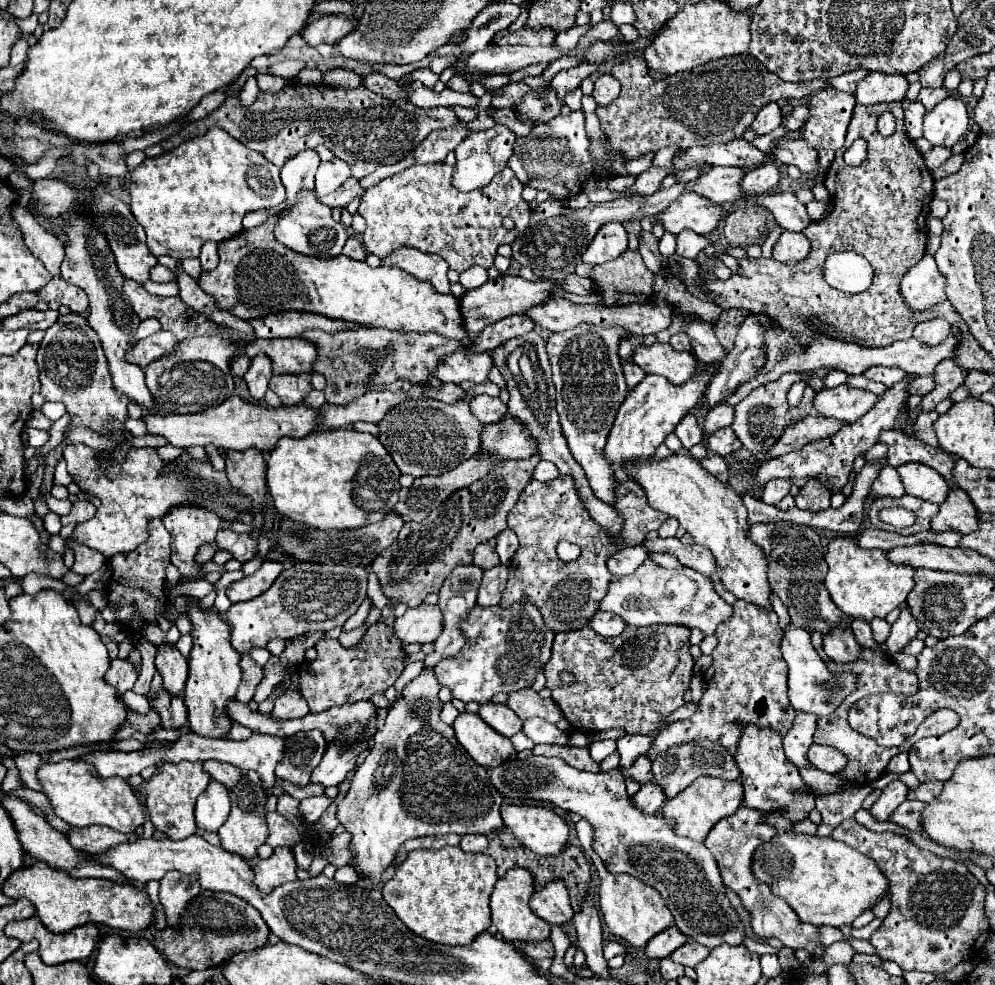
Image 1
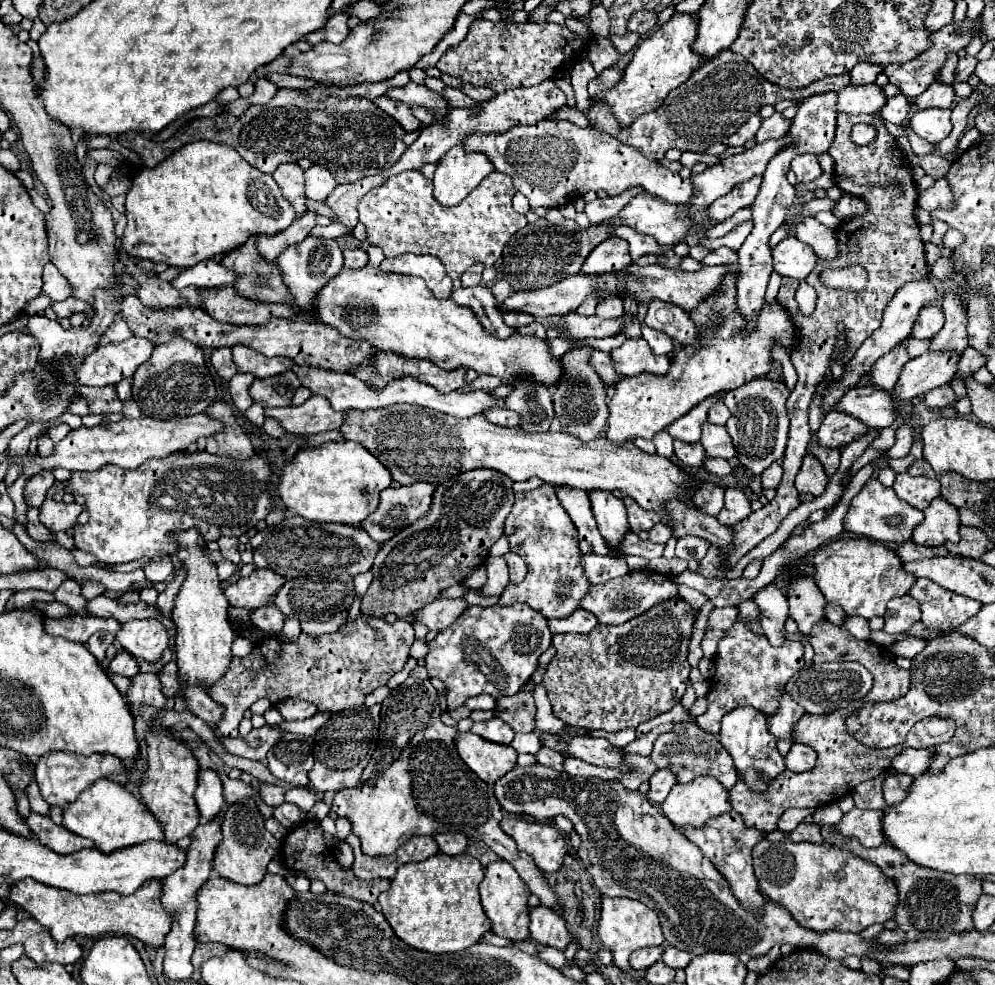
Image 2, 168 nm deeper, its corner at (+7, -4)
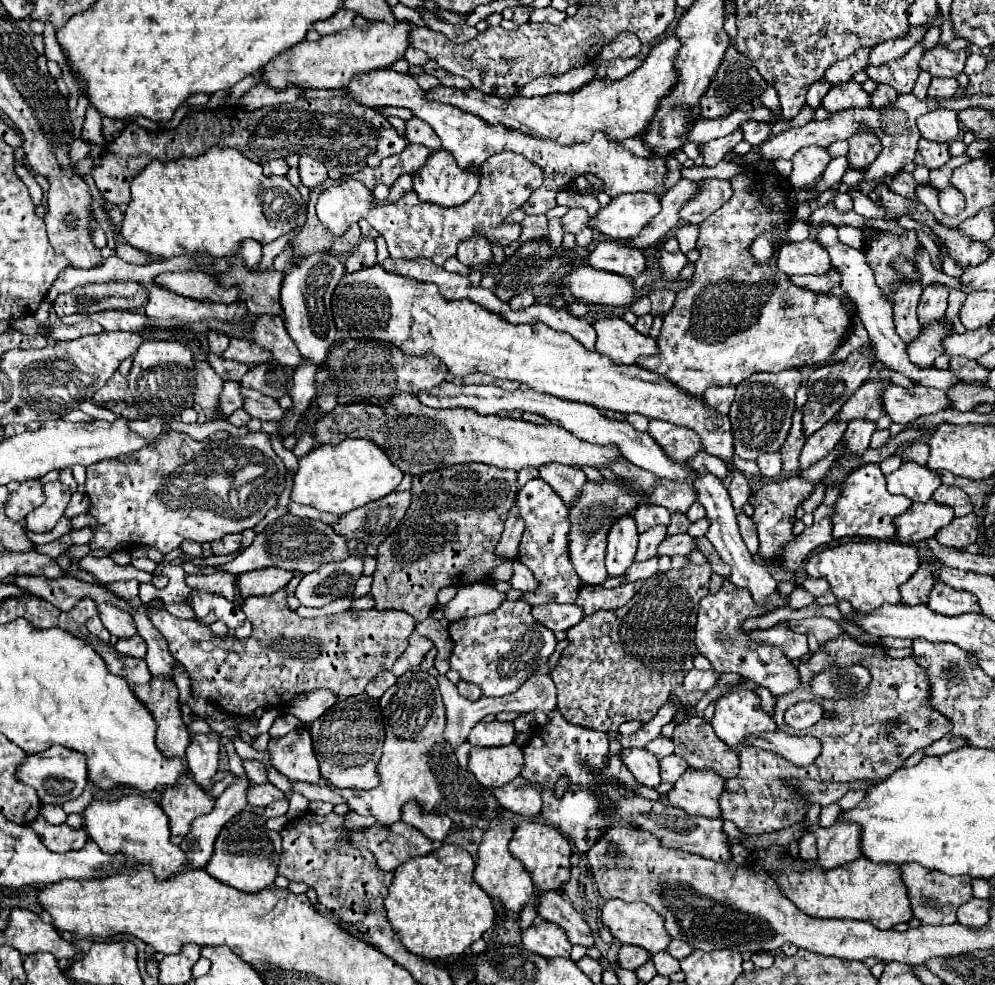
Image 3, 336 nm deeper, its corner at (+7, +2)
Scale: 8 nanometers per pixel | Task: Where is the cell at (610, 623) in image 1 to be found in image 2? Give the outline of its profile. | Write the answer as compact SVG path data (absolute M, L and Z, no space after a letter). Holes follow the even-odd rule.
M577 609L573 615L569 615L567 619L551 619L549 621L549 629L551 633L591 633L597 627L597 619L595 615L591 615L589 611Z

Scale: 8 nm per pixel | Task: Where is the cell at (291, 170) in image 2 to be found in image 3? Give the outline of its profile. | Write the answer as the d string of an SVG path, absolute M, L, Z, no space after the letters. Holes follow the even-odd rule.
M271 159L271 161L261 163L261 167L263 167L263 173L267 177L271 177L271 175L285 175L289 171L289 165L285 163L285 159Z

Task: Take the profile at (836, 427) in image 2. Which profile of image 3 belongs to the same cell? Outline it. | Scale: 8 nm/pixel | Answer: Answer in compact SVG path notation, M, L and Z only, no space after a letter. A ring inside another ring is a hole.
M869 379L865 381L841 407L835 419L851 421L851 419L869 419L877 421L883 417L883 403L879 401L879 393L883 393L883 385L891 385L889 379Z

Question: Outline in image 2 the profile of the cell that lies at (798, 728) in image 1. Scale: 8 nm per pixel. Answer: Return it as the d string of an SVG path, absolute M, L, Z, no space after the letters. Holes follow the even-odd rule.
M783 693L777 715L773 715L773 717L769 719L769 731L771 731L771 735L775 735L777 739L789 739L789 741L793 741L791 729L795 729L795 723L797 723L803 715L805 715L805 709L799 707L799 705L791 699L791 695Z

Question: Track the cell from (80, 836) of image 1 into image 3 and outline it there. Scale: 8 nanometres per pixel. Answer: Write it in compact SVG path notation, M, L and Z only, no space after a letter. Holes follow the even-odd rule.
M39 815L31 823L31 827L39 835L43 845L55 853L79 851L87 843L87 833L83 829L71 829L69 825L51 825L43 819L43 815Z

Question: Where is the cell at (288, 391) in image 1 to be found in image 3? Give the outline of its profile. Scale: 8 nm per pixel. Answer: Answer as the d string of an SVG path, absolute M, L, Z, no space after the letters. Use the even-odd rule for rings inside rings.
M271 359L269 363L255 365L253 369L249 369L243 375L241 385L249 389L257 389L267 397L279 399L291 391L291 381L293 381L293 369L279 365L279 361Z

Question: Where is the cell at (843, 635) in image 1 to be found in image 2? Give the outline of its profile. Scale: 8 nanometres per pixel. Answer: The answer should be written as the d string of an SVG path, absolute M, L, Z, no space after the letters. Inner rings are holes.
M795 577L793 583L791 583L791 589L789 589L789 615L797 621L801 633L811 633L813 625L825 621L825 607L827 607L827 599L823 599L821 591L817 589L813 577Z

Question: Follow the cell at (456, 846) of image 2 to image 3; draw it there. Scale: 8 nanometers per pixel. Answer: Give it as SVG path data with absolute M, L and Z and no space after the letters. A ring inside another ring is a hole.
M409 801L407 805L403 805L403 821L419 831L423 831L429 839L433 841L443 841L449 831L451 831L451 819L447 815L439 815L439 813L421 813L421 811L413 811L413 803Z

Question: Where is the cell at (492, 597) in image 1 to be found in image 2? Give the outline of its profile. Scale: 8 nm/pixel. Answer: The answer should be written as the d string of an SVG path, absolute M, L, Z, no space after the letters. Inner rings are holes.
M495 557L495 559L487 559L485 567L487 567L487 583L479 589L479 593L483 597L497 597L497 595L501 595L501 591L509 583L507 565L503 559Z

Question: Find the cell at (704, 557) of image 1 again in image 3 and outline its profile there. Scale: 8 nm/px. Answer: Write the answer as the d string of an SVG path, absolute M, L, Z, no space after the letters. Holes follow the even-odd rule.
M543 465L539 477L549 483L567 505L577 499L577 493L585 483L585 473L581 469L571 469L571 465Z

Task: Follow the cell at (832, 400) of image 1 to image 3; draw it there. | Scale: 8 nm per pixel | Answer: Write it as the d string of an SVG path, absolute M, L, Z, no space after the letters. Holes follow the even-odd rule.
M891 385L883 393L883 405L895 423L907 425L923 415L933 415L937 411L949 409L951 401L945 391L935 387L921 387L911 391L899 385Z

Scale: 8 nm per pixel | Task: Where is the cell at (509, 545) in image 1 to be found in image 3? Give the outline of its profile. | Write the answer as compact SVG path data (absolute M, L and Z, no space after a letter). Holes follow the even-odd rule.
M515 561L513 565L515 565L515 575L511 577L513 589L519 589L519 591L525 593L525 591L533 591L533 589L539 587L539 583L535 581L531 569L527 569L521 561Z

